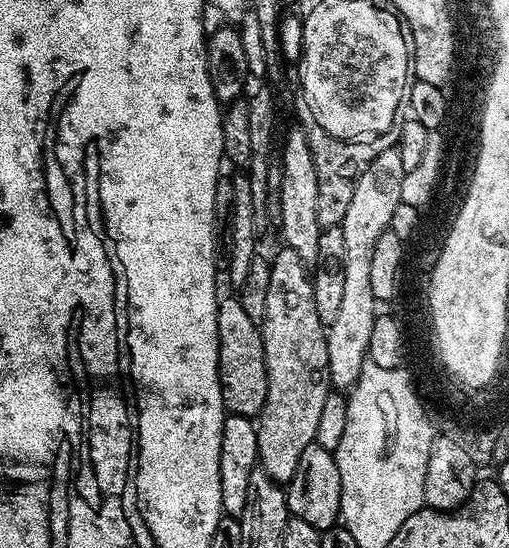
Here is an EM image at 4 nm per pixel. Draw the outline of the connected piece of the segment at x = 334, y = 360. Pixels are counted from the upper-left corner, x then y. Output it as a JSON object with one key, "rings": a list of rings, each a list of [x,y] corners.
{"rings":[[[399,146],[386,149],[370,161],[370,165],[358,177],[358,185],[354,185],[354,198],[350,200],[350,209],[346,209],[346,217],[340,223],[342,238],[346,244],[346,277],[339,284],[342,289],[342,301],[338,305],[327,328],[328,336],[328,378],[331,386],[336,389],[351,389],[358,381],[362,373],[362,365],[369,362],[368,346],[370,345],[370,333],[374,330],[376,320],[374,289],[370,289],[370,257],[374,253],[374,244],[378,237],[392,226],[394,209],[398,209],[402,197],[402,181],[405,171],[402,169],[402,153]]]}

